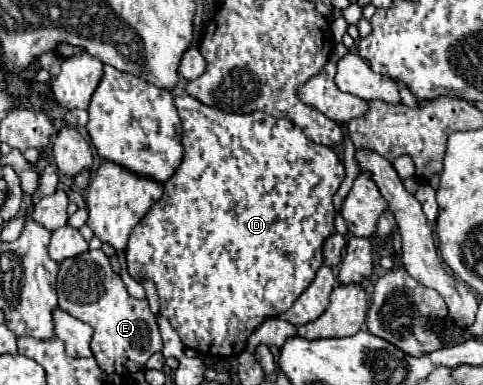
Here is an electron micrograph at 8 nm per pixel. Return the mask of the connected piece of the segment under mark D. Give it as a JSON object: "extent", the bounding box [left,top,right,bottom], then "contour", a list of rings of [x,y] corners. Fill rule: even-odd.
{"extent":[126,95,344,357],"contour":[[[180,95],[174,97],[174,105],[178,109],[180,121],[182,121],[182,145],[184,145],[184,159],[182,165],[176,169],[170,181],[164,183],[164,195],[150,213],[138,223],[130,235],[128,249],[126,249],[126,263],[128,263],[128,273],[140,281],[144,275],[150,277],[156,283],[158,295],[160,295],[160,311],[162,315],[170,321],[174,331],[180,335],[182,343],[190,349],[194,349],[198,355],[212,355],[212,357],[238,357],[246,349],[248,337],[254,333],[256,327],[260,327],[266,319],[278,317],[286,313],[292,303],[300,297],[300,293],[314,281],[314,275],[318,267],[324,263],[322,259],[322,243],[336,233],[334,229],[334,207],[332,207],[332,197],[340,183],[344,181],[344,165],[336,157],[336,153],[326,147],[318,145],[312,139],[308,139],[300,127],[286,119],[274,119],[262,111],[254,111],[250,115],[234,115],[234,113],[224,113],[216,107],[208,107],[200,103],[198,99],[190,95]]]}

